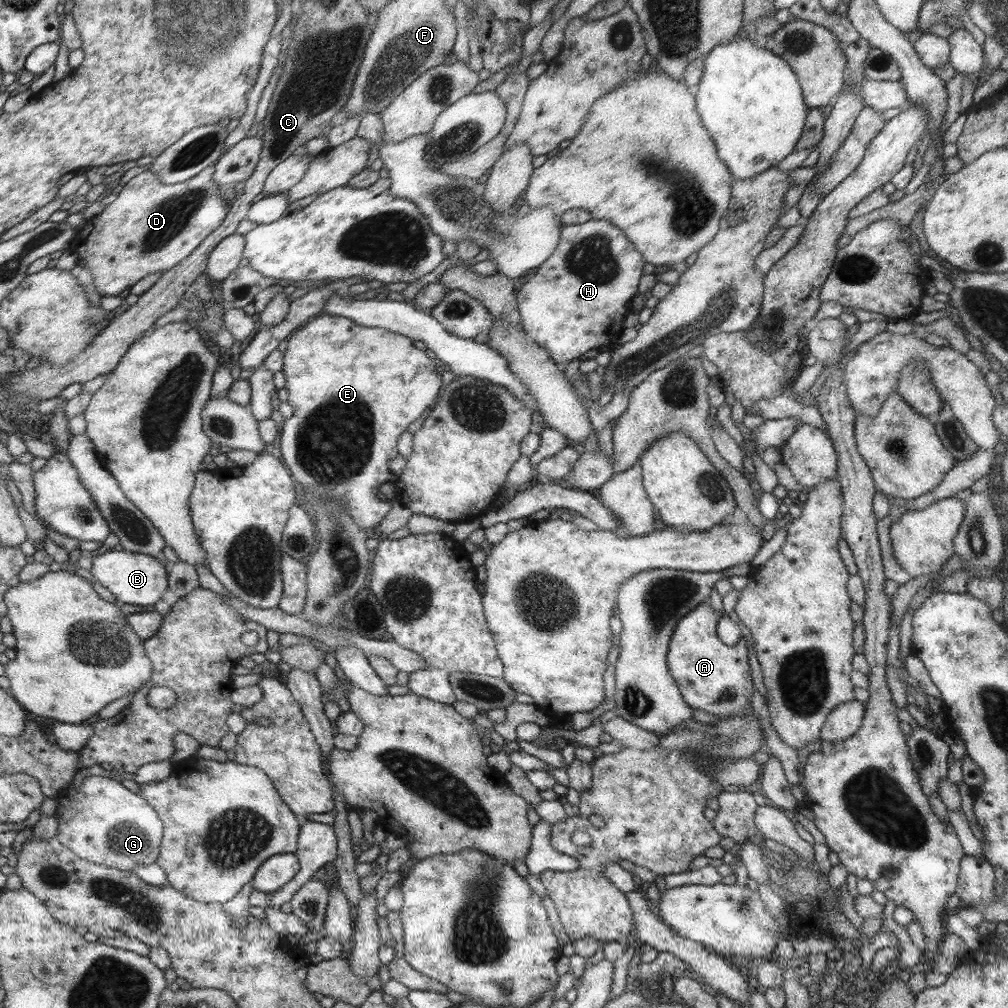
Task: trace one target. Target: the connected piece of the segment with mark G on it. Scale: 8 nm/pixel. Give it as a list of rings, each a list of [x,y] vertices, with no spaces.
[[[90,776],[80,786],[65,787],[58,796],[58,809],[61,825],[57,840],[62,841],[68,848],[76,851],[82,858],[101,865],[120,870],[135,870],[136,866],[152,864],[160,852],[163,840],[163,822],[159,813],[141,794],[130,790],[124,783]]]

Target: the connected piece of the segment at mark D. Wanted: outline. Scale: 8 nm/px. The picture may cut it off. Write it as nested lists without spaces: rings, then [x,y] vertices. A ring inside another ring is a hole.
[[[214,165],[208,166],[196,176],[176,184],[162,184],[156,174],[142,172],[124,186],[118,198],[102,214],[84,225],[73,242],[72,250],[80,258],[80,264],[91,270],[100,295],[120,296],[128,288],[136,286],[136,282],[144,276],[174,269],[223,224],[222,220],[229,213],[228,204],[220,196],[220,190],[214,182],[214,170]]]

